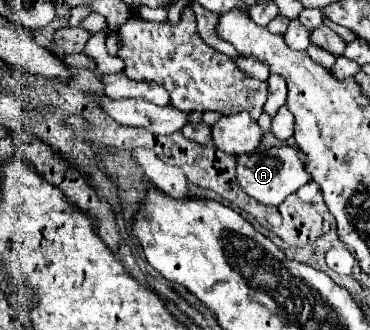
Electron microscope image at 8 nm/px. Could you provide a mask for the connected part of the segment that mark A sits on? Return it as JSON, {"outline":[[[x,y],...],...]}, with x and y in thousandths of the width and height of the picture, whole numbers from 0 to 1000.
{"outline":[[[743,442],[711,461],[684,461],[641,497],[641,552],[657,570],[657,582],[668,582],[678,600],[722,624],[754,624],[759,612],[770,612],[781,588],[803,582],[835,545],[841,533],[819,509],[819,479],[808,455],[792,442],[759,442],[759,448]]]}

